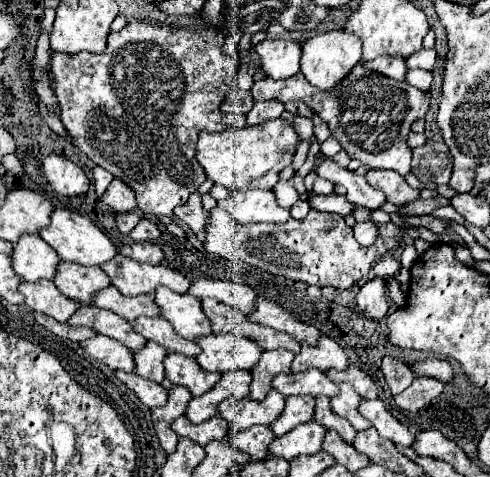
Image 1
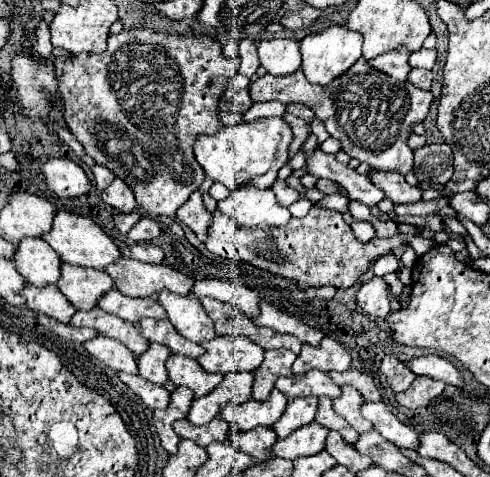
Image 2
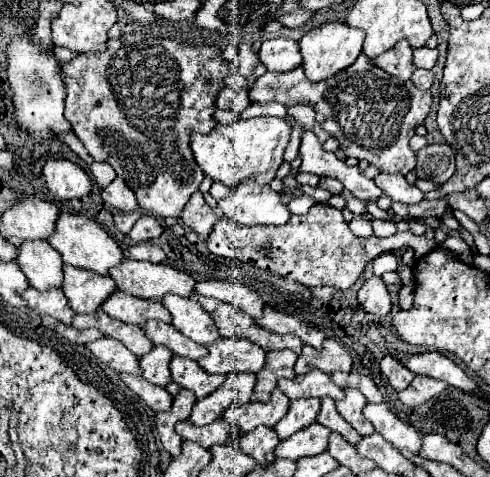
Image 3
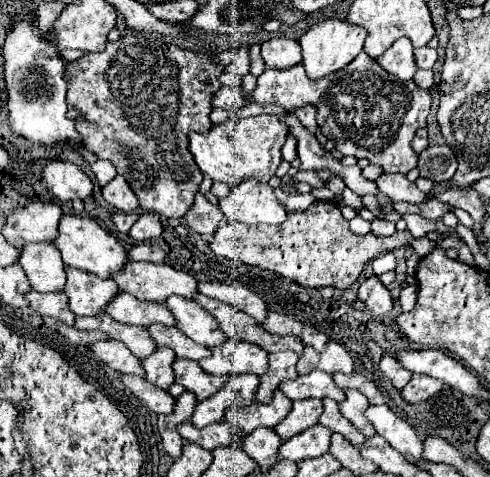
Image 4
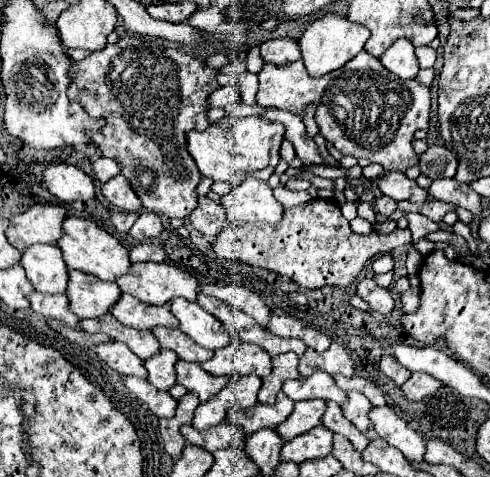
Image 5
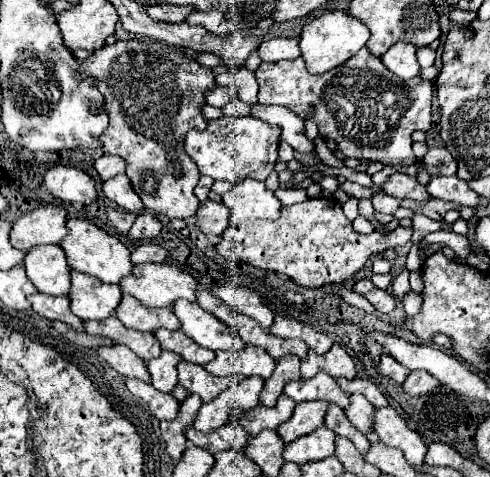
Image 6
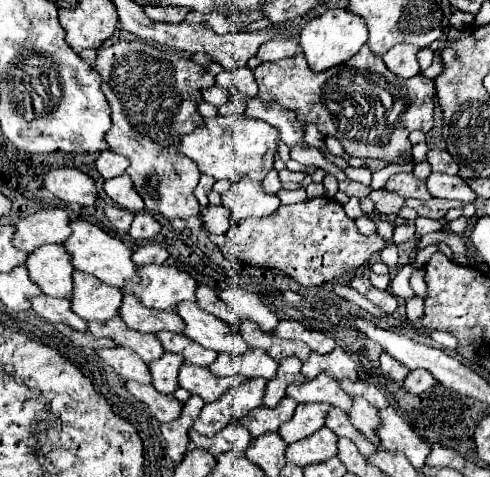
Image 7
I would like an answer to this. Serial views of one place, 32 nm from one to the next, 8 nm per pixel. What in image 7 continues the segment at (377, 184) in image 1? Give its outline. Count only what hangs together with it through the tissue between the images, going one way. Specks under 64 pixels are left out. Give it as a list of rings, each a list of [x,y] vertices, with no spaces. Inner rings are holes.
[[[406,172],[406,174],[394,174],[390,178],[390,182],[386,184],[386,190],[392,190],[404,198],[418,198],[418,200],[428,200],[432,198],[428,194],[428,188],[426,188],[426,182],[416,178],[414,174]]]

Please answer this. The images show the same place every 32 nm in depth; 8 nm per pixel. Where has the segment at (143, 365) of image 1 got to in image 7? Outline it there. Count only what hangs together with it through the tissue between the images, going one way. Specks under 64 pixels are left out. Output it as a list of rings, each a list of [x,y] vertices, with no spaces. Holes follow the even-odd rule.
[[[166,352],[160,360],[154,360],[148,368],[152,372],[152,386],[162,394],[174,394],[178,388],[178,370],[184,362],[184,356],[176,356],[172,352]]]

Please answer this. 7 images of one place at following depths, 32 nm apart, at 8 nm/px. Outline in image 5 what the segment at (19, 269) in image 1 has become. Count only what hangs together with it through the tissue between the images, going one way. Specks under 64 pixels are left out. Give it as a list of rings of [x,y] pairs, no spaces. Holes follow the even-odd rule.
[[[34,244],[24,250],[22,266],[28,280],[38,292],[66,294],[68,266],[64,264],[60,248],[54,244]]]

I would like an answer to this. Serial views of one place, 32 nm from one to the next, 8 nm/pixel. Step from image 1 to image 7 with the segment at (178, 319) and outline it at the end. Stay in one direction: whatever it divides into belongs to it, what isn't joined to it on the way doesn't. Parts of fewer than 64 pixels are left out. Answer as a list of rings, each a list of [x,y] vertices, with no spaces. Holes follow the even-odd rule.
[[[182,302],[178,304],[176,312],[186,322],[184,334],[204,348],[230,354],[240,354],[248,350],[248,344],[242,340],[242,336],[238,336],[234,326],[204,312],[196,302]]]

